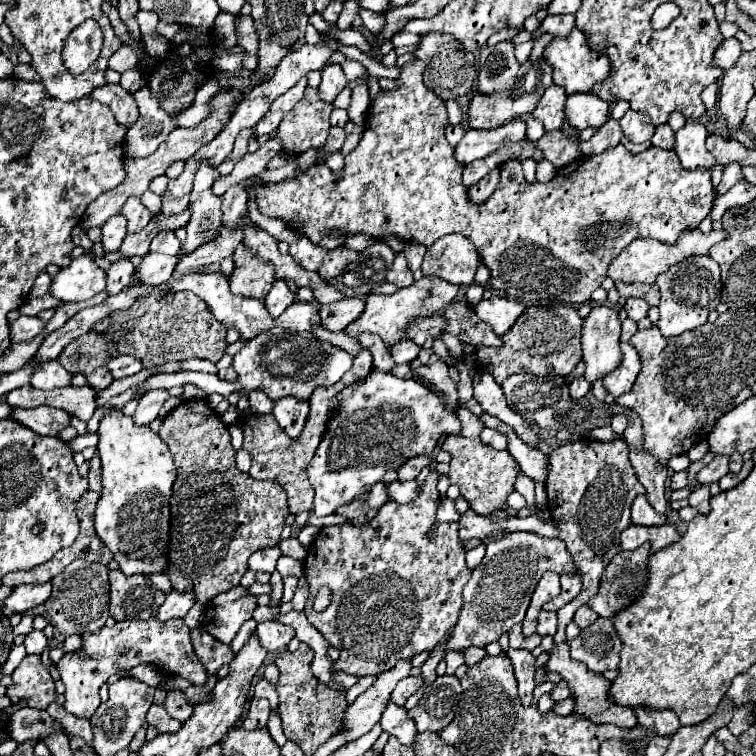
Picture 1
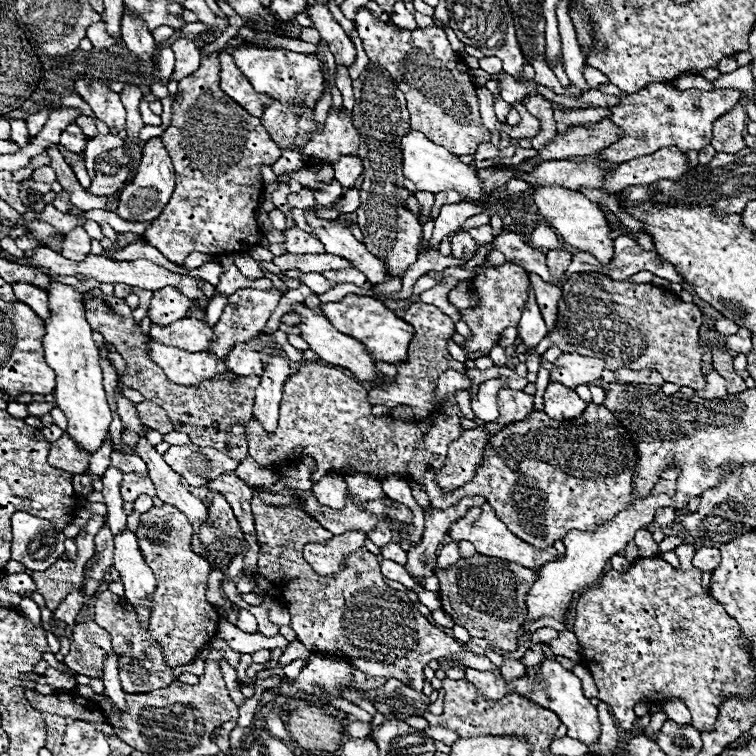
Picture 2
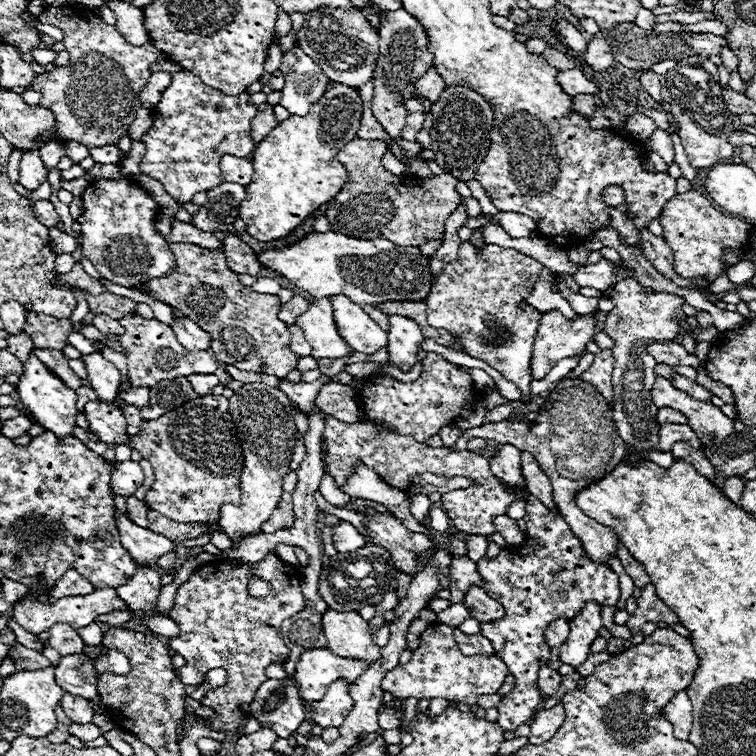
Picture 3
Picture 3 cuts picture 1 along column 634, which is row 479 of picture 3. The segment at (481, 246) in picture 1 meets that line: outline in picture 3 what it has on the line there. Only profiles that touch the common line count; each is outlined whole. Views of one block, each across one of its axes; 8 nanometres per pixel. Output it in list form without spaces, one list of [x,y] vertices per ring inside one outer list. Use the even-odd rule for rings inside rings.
[[[204,396],[188,402],[172,412],[166,412],[158,420],[144,420],[140,432],[132,436],[130,448],[140,450],[144,460],[152,464],[154,484],[146,492],[148,508],[162,512],[178,522],[210,522],[218,520],[220,506],[224,502],[240,504],[240,472],[244,466],[242,444],[236,438],[236,428],[228,412],[228,398],[224,396]]]

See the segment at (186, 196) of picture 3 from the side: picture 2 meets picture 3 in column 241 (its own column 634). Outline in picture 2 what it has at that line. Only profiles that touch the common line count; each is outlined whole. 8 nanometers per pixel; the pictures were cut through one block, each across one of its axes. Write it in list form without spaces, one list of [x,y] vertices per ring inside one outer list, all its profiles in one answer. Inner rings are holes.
[[[654,82],[642,92],[628,94],[620,98],[620,104],[610,106],[612,112],[608,118],[620,128],[620,138],[602,148],[598,160],[608,164],[620,164],[624,160],[632,160],[632,156],[652,154],[660,148],[676,146],[680,152],[696,150],[700,152],[712,138],[712,124],[724,112],[728,112],[740,100],[740,90],[730,88],[714,88],[714,90],[676,90],[670,84]]]

